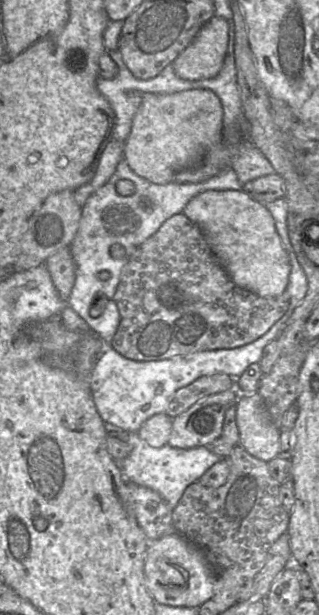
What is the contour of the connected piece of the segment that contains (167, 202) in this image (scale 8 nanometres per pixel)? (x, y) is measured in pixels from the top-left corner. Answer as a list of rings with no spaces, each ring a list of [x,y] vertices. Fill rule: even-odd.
[[[122,159],[121,176],[119,180],[129,180],[134,185],[137,199],[133,203],[121,202],[109,204],[114,196],[119,196],[115,184],[116,180],[109,180],[104,186],[95,191],[81,207],[81,217],[78,231],[69,245],[75,263],[75,282],[67,299],[70,306],[89,326],[91,331],[107,345],[111,342],[120,322],[120,314],[114,301],[114,294],[118,286],[123,267],[129,257],[149,237],[155,234],[161,225],[175,214],[181,214],[187,203],[198,194],[207,190],[236,190],[242,191],[244,184],[239,181],[236,173],[227,168],[207,181],[196,184],[175,183],[154,184],[137,174]],[[112,246],[124,249],[124,256],[115,259],[111,256]],[[100,297],[104,297],[104,309],[101,315],[93,317],[90,309]]]

